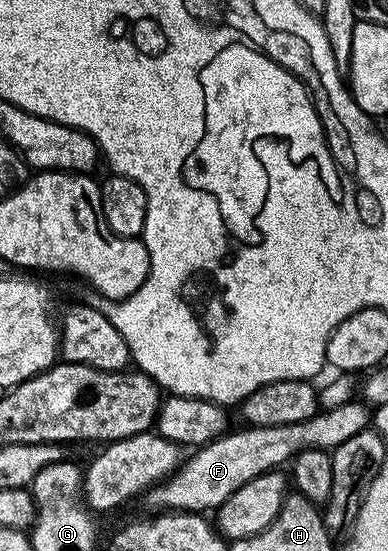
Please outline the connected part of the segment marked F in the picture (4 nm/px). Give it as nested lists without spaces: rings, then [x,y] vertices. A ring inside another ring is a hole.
[[[353,398],[342,406],[319,411],[317,416],[295,424],[264,426],[263,428],[243,427],[243,432],[227,431],[226,435],[202,445],[190,457],[179,463],[178,469],[166,477],[161,484],[155,484],[145,493],[154,510],[173,510],[176,512],[209,513],[217,510],[240,486],[252,482],[261,472],[273,472],[283,467],[282,463],[293,461],[305,448],[324,448],[333,450],[340,442],[348,442],[360,434],[371,423],[372,412],[361,399]]]

